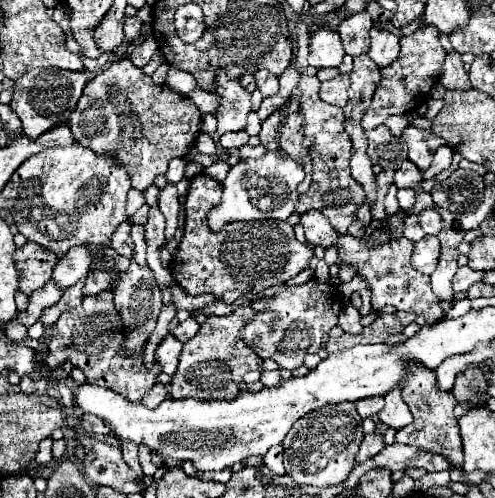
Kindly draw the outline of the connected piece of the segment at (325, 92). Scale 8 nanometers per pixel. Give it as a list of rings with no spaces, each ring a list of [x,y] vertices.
[[[337,75],[331,81],[321,83],[321,99],[335,107],[345,107],[347,103],[347,89],[349,89],[349,75]]]

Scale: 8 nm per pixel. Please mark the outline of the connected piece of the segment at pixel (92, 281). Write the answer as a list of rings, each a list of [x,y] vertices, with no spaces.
[[[99,269],[97,271],[89,271],[89,275],[85,279],[83,293],[85,295],[99,295],[99,293],[109,289],[111,281],[113,281],[113,275],[107,273],[107,271],[99,271]]]

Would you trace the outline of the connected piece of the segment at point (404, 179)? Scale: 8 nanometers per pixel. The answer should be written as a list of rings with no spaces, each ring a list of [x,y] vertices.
[[[403,161],[403,165],[395,171],[395,185],[397,187],[417,187],[417,183],[423,179],[423,171],[411,161]]]

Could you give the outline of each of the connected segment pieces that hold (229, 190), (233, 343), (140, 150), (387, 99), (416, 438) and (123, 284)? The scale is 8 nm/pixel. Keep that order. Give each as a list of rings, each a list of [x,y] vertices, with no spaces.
[[[267,151],[261,159],[241,159],[229,169],[223,185],[223,195],[217,205],[207,211],[207,225],[219,233],[225,225],[251,219],[287,219],[295,211],[297,185],[305,179],[305,173],[291,157],[279,159],[275,151]]]
[[[251,305],[239,307],[231,315],[211,315],[207,321],[201,325],[199,333],[183,345],[177,373],[173,375],[171,381],[171,397],[173,399],[235,399],[241,389],[243,375],[247,371],[263,371],[263,359],[259,357],[241,339],[241,329],[247,321],[251,321],[257,315],[257,311]]]
[[[123,57],[119,61],[113,61],[107,69],[103,69],[85,85],[77,109],[71,115],[69,127],[79,145],[89,147],[97,155],[113,155],[115,161],[131,177],[131,187],[139,191],[147,191],[147,187],[153,185],[155,177],[167,171],[171,159],[177,157],[183,159],[189,155],[195,139],[201,133],[203,115],[205,113],[201,113],[189,97],[171,91],[167,85],[155,85],[151,77],[147,77],[139,67],[131,63],[131,59]]]
[[[419,27],[413,35],[401,37],[401,53],[391,65],[381,69],[381,81],[379,81],[377,91],[373,95],[371,107],[363,115],[361,127],[373,129],[373,127],[385,123],[385,119],[389,115],[411,113],[419,105],[423,105],[431,87],[435,85],[435,81],[441,73],[441,65],[443,65],[445,55],[447,53],[441,49],[439,31],[435,31],[435,27]]]
[[[415,367],[415,371],[411,371],[407,383],[401,383],[399,387],[403,391],[405,403],[409,405],[409,409],[413,413],[413,423],[399,429],[397,435],[395,435],[395,441],[407,443],[407,445],[413,445],[413,447],[421,447],[425,451],[441,453],[451,463],[461,467],[463,449],[461,449],[457,419],[453,417],[453,409],[455,409],[457,403],[455,403],[455,399],[451,399],[451,391],[447,391],[447,393],[439,391],[437,381],[435,381],[435,373],[423,371],[423,367]]]
[[[131,263],[131,267],[125,273],[121,273],[121,277],[119,277],[113,303],[121,315],[121,321],[123,321],[123,339],[125,339],[123,345],[125,345],[125,349],[131,349],[137,353],[143,347],[143,343],[147,341],[147,337],[151,335],[151,331],[155,329],[157,317],[163,307],[161,305],[161,291],[151,275],[151,269]]]

